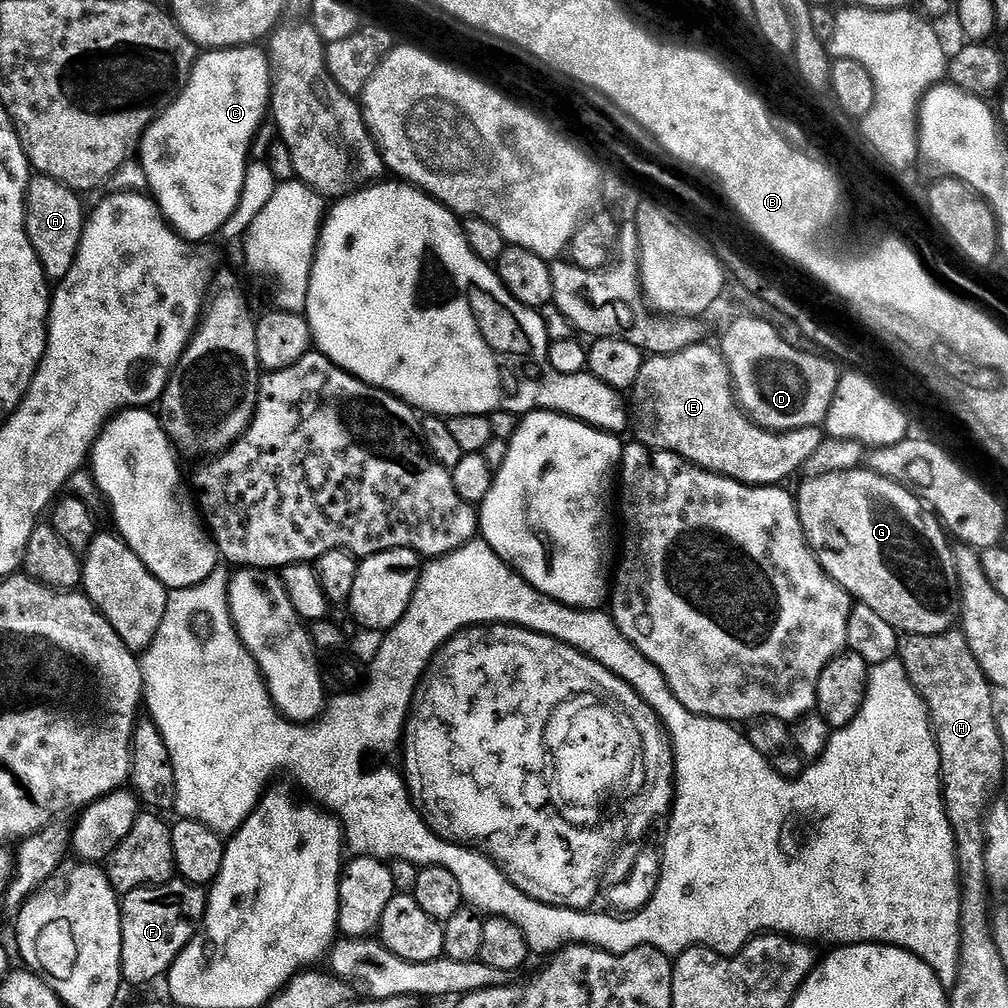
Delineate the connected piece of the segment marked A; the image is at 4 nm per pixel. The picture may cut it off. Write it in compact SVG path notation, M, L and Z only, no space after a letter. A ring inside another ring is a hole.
M39 174L29 175L24 199L24 229L49 281L64 280L66 274L70 274L70 266L74 266L76 261L86 219L86 207L80 200L83 199L77 193L54 178Z

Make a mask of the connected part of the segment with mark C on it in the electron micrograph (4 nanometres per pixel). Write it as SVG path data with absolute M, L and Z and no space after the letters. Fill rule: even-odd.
M241 46L239 48L218 48L215 50L204 50L196 57L196 64L192 68L190 78L184 83L184 88L176 96L176 99L157 115L152 125L144 131L143 136L138 141L138 159L140 165L144 167L144 172L151 178L151 187L156 187L155 199L160 205L161 212L164 213L169 224L189 242L204 242L207 236L212 236L221 231L224 223L234 214L235 208L239 204L240 191L243 186L243 178L246 161L250 156L250 149L260 132L266 117L270 112L270 101L272 99L272 78L274 75L273 65L268 59L268 53L260 46Z

